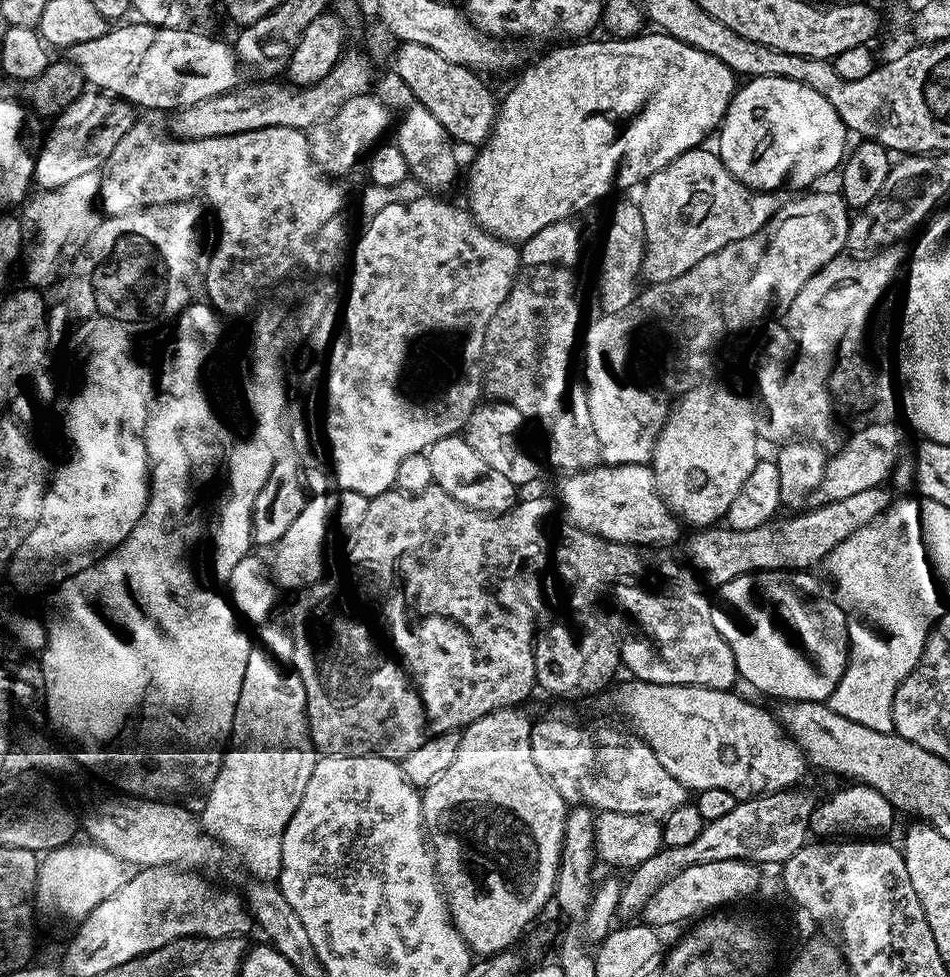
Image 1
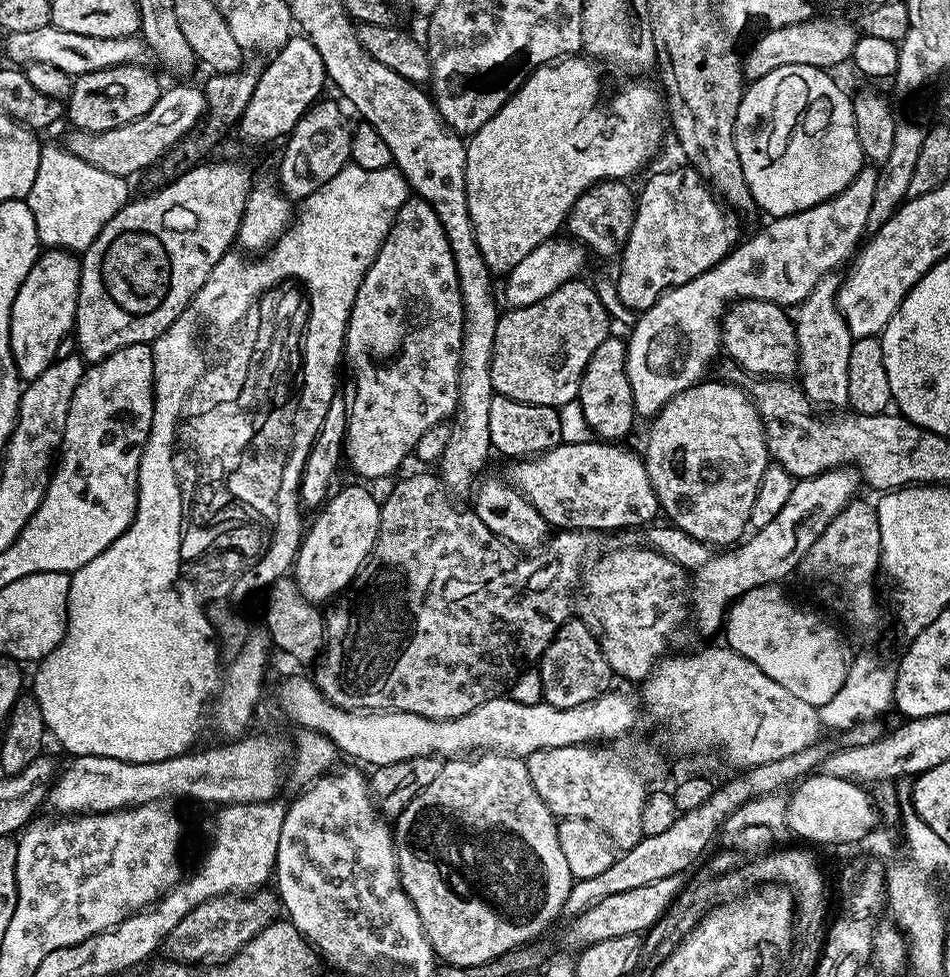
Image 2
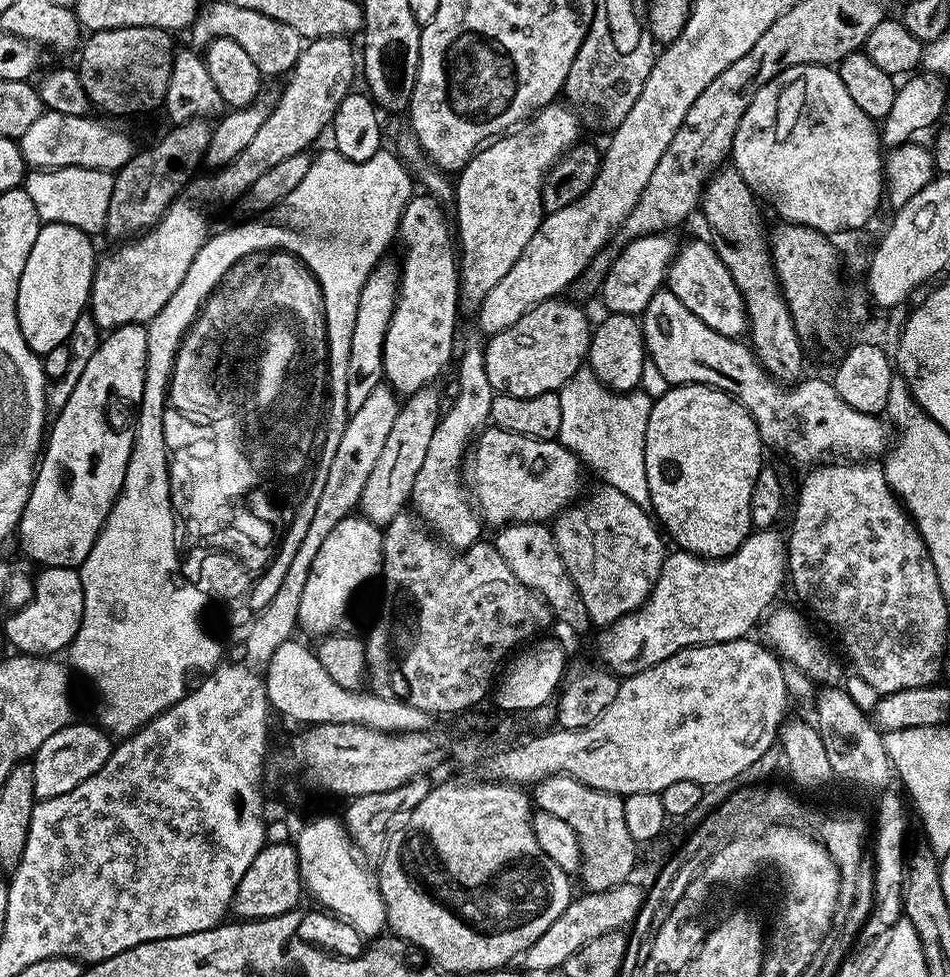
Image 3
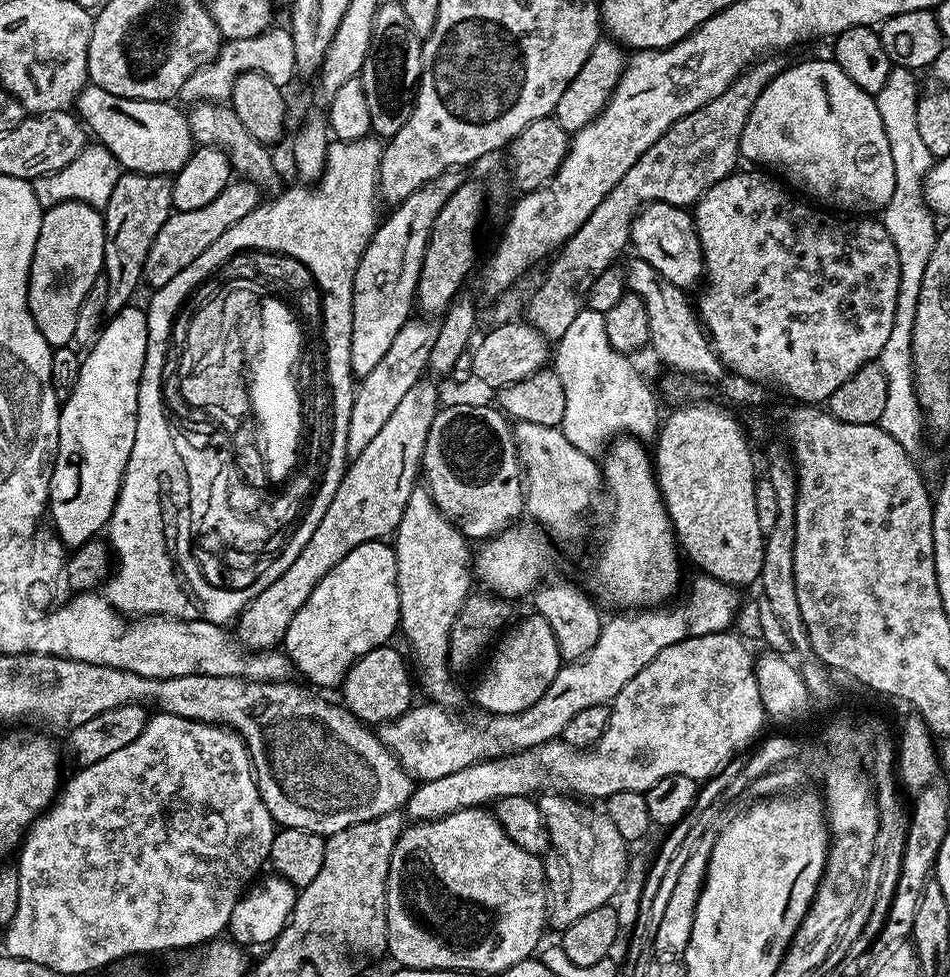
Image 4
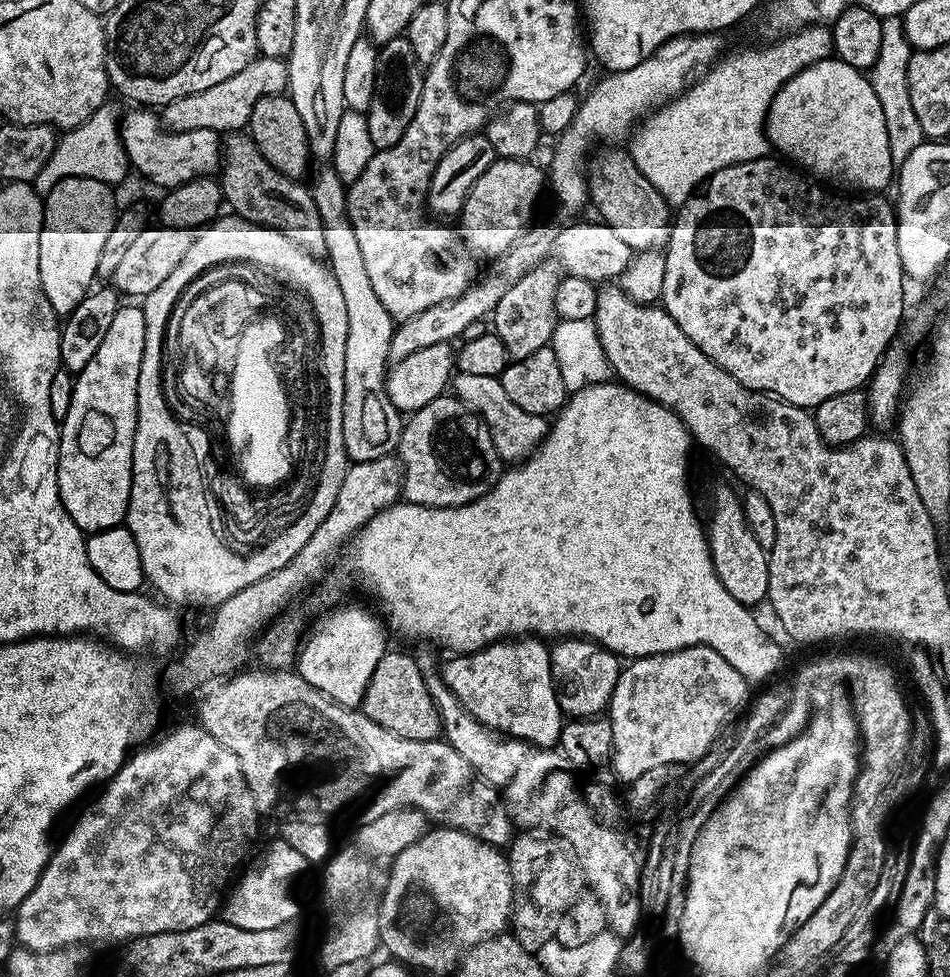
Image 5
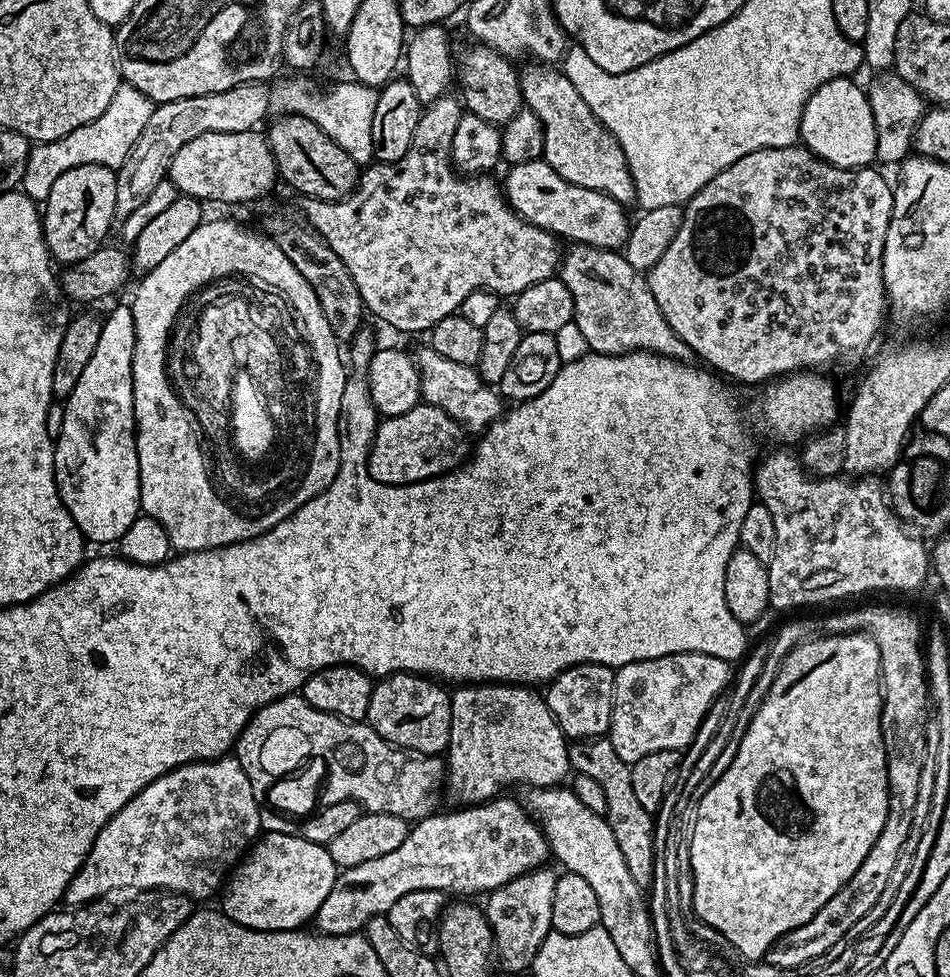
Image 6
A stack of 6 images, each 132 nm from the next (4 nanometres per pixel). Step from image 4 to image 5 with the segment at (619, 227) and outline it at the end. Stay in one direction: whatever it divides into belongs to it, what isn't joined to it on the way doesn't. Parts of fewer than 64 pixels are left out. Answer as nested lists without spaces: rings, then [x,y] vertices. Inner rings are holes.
[[[548,258],[528,271],[525,276],[518,278],[518,282],[514,282],[514,286],[510,286],[506,294],[502,294],[498,306],[491,314],[490,324],[512,360],[521,360],[534,354],[534,350],[542,350],[551,345],[558,321],[554,294],[558,294],[561,279],[560,265],[555,259]]]

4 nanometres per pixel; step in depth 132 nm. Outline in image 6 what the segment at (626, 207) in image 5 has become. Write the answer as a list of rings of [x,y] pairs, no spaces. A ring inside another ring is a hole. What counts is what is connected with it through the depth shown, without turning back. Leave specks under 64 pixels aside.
[[[550,66],[536,67],[540,68],[532,68],[529,72],[521,71],[518,79],[527,111],[533,112],[544,127],[542,159],[559,176],[566,178],[566,182],[595,192],[604,192],[621,202],[635,201],[636,186],[632,181],[632,172],[628,169],[628,159],[625,158],[616,137],[594,115],[590,106],[582,102],[582,94],[574,90],[574,82],[570,82],[570,78],[566,78],[563,71],[554,72]]]

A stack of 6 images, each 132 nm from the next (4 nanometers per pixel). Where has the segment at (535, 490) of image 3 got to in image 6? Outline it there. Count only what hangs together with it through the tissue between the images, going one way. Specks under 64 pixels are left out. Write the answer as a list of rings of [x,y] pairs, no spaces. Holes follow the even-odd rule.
[[[418,403],[406,414],[385,416],[379,421],[373,438],[372,451],[369,454],[369,472],[378,482],[383,484],[413,484],[419,480],[428,480],[431,476],[444,476],[448,472],[455,472],[469,459],[469,433],[446,410],[433,404]]]

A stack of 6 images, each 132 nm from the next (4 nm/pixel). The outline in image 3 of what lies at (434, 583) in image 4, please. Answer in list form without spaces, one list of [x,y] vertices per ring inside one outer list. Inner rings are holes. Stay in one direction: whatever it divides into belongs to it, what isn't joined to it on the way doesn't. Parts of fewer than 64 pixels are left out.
[[[479,343],[470,345],[461,356],[459,353],[455,368],[454,378],[459,385],[459,395],[454,398],[450,410],[439,417],[437,428],[431,435],[430,446],[427,447],[426,458],[423,459],[414,480],[410,504],[416,515],[449,549],[463,550],[481,543],[482,540],[482,517],[470,499],[462,469],[470,445],[489,423],[494,393],[486,374],[484,349]]]

